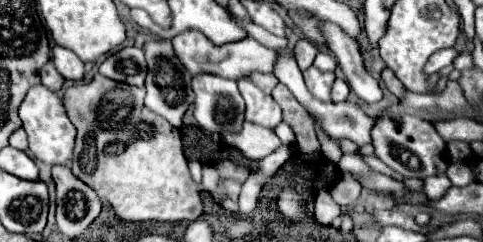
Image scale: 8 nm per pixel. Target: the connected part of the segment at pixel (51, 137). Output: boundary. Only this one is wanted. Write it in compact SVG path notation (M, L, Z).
M42 84L30 88L30 92L26 94L26 98L24 98L22 106L20 106L20 120L22 120L24 130L28 134L30 150L38 160L42 160L42 162L46 162L50 166L54 166L54 164L70 166L76 128L68 120L62 98L56 92L46 90L46 86L42 86Z

